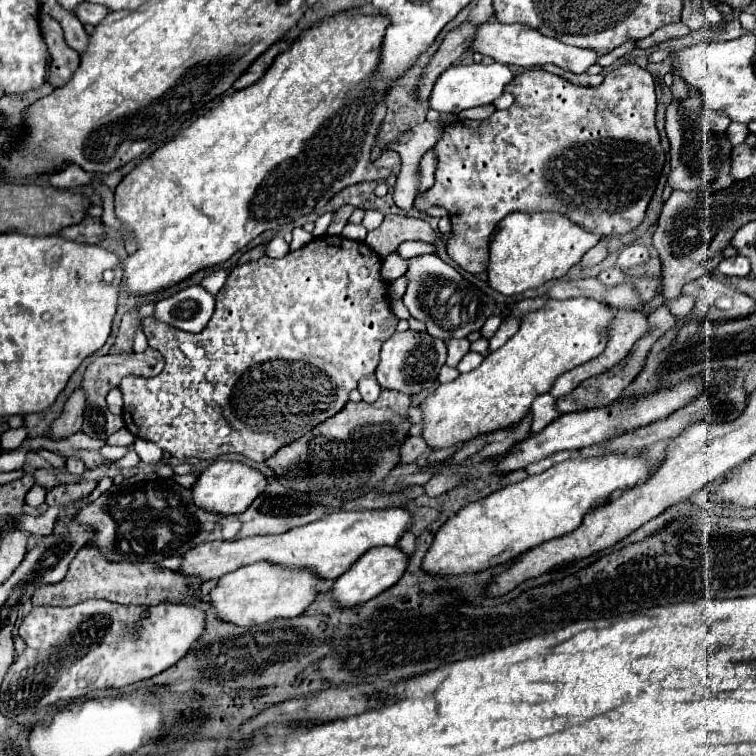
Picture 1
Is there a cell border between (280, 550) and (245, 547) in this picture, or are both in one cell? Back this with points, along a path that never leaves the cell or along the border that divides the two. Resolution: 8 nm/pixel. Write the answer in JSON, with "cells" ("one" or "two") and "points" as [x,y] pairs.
{"cells":"one","points":[[263,549]]}

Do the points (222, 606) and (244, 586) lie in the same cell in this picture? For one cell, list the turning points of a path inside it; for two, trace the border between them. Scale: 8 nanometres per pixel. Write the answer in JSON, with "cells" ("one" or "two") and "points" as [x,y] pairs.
{"cells":"one","points":[[231,598]]}

